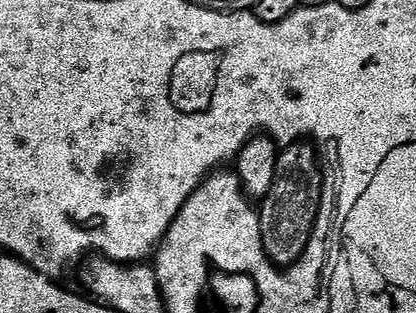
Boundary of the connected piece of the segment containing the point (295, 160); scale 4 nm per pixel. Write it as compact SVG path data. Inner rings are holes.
M311 142L286 145L277 158L277 174L273 174L273 186L257 208L263 253L276 266L288 266L298 261L310 241L311 230L319 219L323 176L319 173L318 163L320 164L317 148Z

